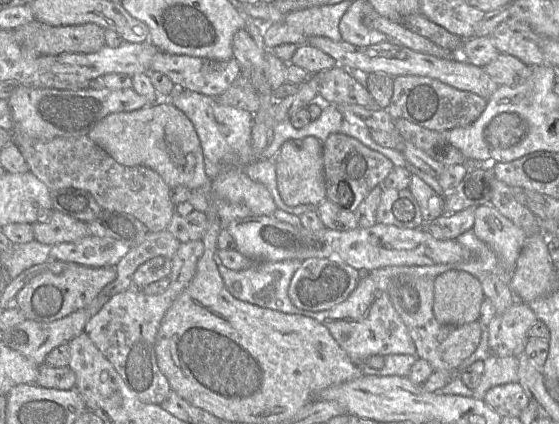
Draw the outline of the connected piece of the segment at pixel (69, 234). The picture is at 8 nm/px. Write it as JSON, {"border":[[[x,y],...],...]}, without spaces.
{"border":[[[54,210],[49,220],[32,224],[34,239],[54,246],[91,236],[86,223]]]}

